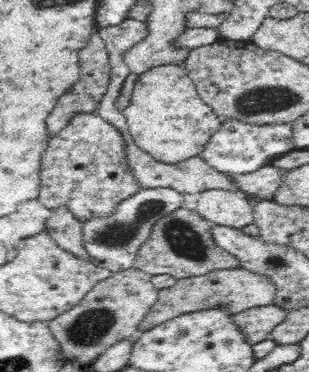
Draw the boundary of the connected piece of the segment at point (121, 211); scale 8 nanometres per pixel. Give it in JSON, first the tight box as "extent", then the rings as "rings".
{"extent":[83,188,184,273],"rings":[[[146,188],[122,201],[109,217],[87,220],[83,223],[84,246],[95,265],[117,273],[134,267],[136,255],[142,243],[152,232],[152,227],[162,216],[178,210],[184,202],[181,192],[173,188]]]}

